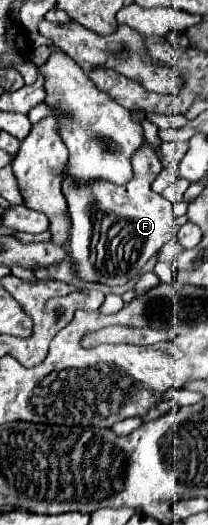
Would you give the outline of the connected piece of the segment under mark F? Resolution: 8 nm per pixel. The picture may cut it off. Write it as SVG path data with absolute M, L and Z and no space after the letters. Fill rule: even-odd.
M148 143L132 157L132 167L134 179L122 187L112 183L88 183L88 187L76 187L64 173L62 191L66 193L72 221L72 271L84 283L102 283L108 287L126 285L136 279L144 263L178 233L170 201L150 189L162 165ZM110 215L114 215L116 221L110 223Z

